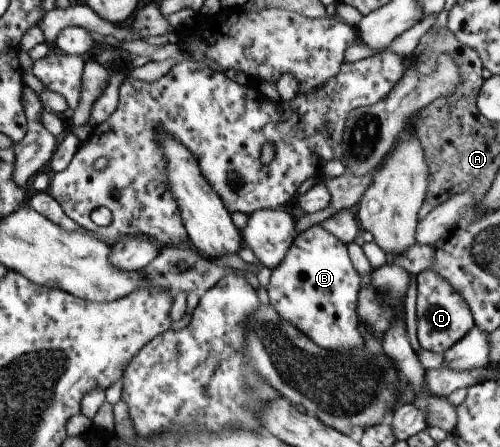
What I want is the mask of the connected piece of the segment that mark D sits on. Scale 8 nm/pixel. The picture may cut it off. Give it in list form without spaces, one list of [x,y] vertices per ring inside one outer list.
[[[427,268],[416,274],[416,338],[421,349],[444,353],[474,325],[466,302],[435,271]]]

